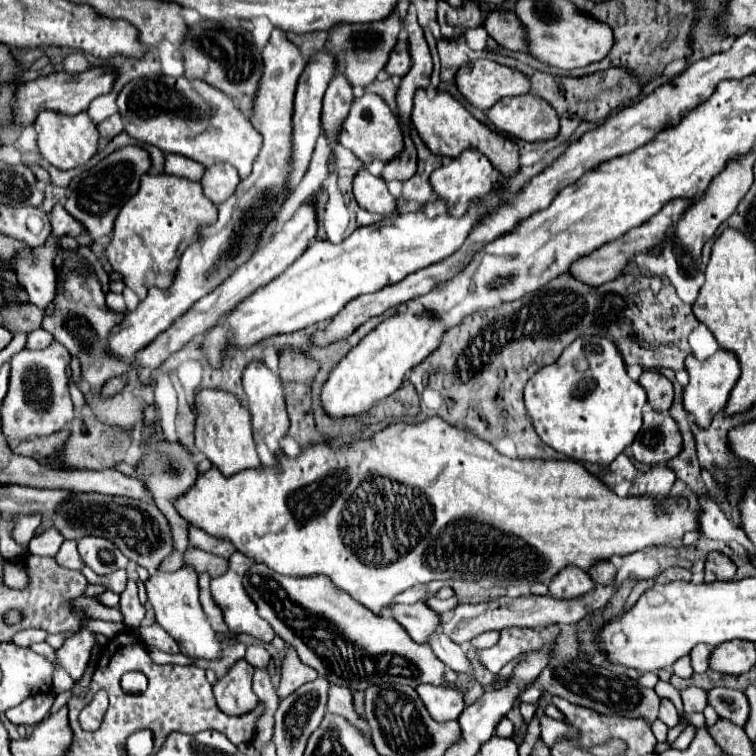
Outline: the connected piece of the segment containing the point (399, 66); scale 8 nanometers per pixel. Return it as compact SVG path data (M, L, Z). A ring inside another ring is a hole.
M398 42L390 54L390 60L386 62L384 70L390 76L406 76L410 70L410 52L406 42Z

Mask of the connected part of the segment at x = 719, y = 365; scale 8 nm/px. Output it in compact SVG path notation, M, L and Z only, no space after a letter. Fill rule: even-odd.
M718 350L714 356L710 356L708 360L700 362L696 360L692 354L686 358L686 370L688 370L688 376L690 376L690 382L686 384L684 388L684 394L682 394L682 404L684 404L684 410L688 414L692 414L696 418L696 424L700 428L708 428L712 418L724 410L726 402L728 402L728 396L730 396L730 390L734 388L734 382L738 380L738 362L734 360L734 354L728 354L726 350Z

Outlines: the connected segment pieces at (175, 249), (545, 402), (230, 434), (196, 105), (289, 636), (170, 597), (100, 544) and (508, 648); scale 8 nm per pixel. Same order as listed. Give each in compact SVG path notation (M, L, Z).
M144 174L138 192L130 196L116 216L106 258L112 270L118 272L124 284L142 300L150 286L158 286L162 290L172 286L182 252L196 238L198 226L214 224L216 214L218 210L202 194L200 182L168 174Z
M604 336L574 340L556 364L540 368L524 388L526 410L540 440L556 452L594 464L610 464L642 428L644 388L630 380L614 342Z
M204 388L202 392L194 394L194 408L196 408L196 428L194 428L194 440L196 448L212 460L214 466L224 476L232 476L246 468L258 468L260 458L256 454L256 444L252 440L252 424L250 424L250 412L242 402L224 390L210 390Z
M172 76L138 78L120 90L116 106L122 114L124 130L138 142L152 144L162 152L182 154L202 166L230 162L238 170L240 178L250 176L252 162L262 146L262 136L258 136L230 96L214 90L214 86L208 86L202 80Z
M256 564L246 574L244 588L258 606L258 616L294 646L304 664L314 666L318 674L324 674L332 682L328 690L328 712L342 714L366 736L370 736L368 722L354 712L350 690L364 692L370 684L382 682L398 682L414 688L428 682L434 686L452 686L444 678L446 666L434 656L430 646L416 644L394 618L374 614L338 590L322 574L310 578L280 576L268 566Z
M184 566L176 572L156 572L150 576L146 582L146 592L148 592L148 602L152 604L156 612L156 622L176 640L180 646L180 654L188 658L204 658L204 660L218 660L224 646L216 638L216 632L212 630L200 602L198 602L198 576L190 566Z
M86 536L78 540L78 554L82 562L98 576L106 576L128 566L128 558L110 540L98 536Z
M556 624L546 628L505 628L500 631L500 638L496 646L488 650L477 650L483 666L494 674L499 673L504 664L508 664L518 654L540 650L544 644L552 644L560 634Z

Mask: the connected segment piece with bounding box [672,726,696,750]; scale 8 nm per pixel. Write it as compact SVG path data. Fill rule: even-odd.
M686 726L686 728L680 732L680 736L672 742L672 748L686 750L686 748L688 748L688 744L692 742L692 738L694 738L694 732L696 732L696 728L694 728L694 726Z

